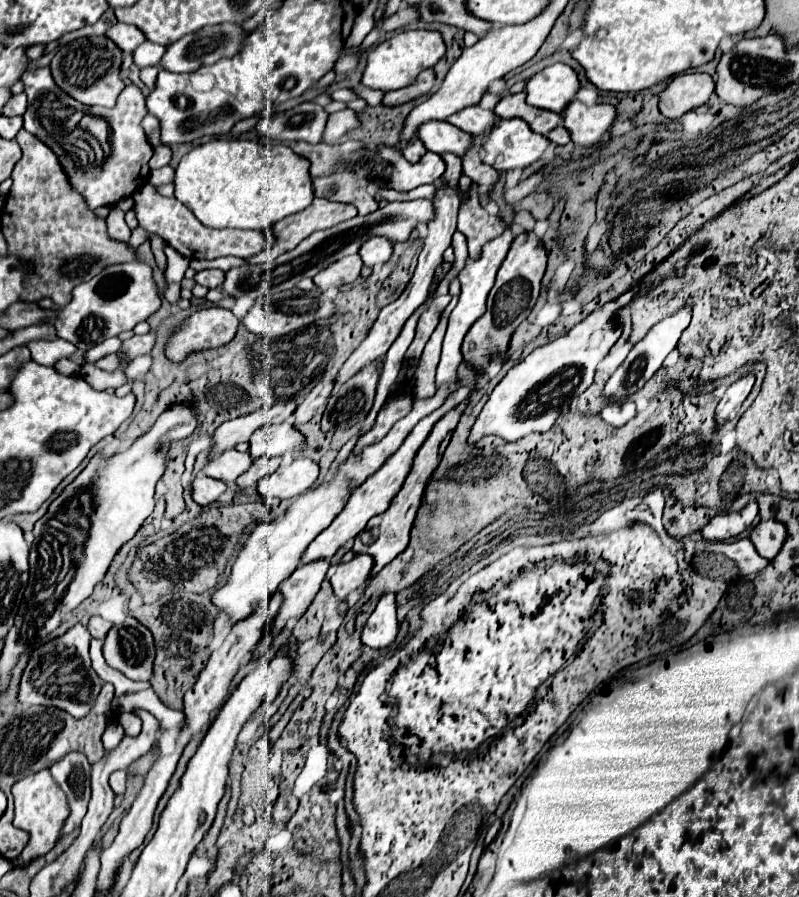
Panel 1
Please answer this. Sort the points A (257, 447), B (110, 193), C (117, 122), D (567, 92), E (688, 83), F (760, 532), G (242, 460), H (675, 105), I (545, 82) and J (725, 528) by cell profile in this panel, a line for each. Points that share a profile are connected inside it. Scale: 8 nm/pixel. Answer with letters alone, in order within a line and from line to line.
A
B C
D I
E H
F
G
J

